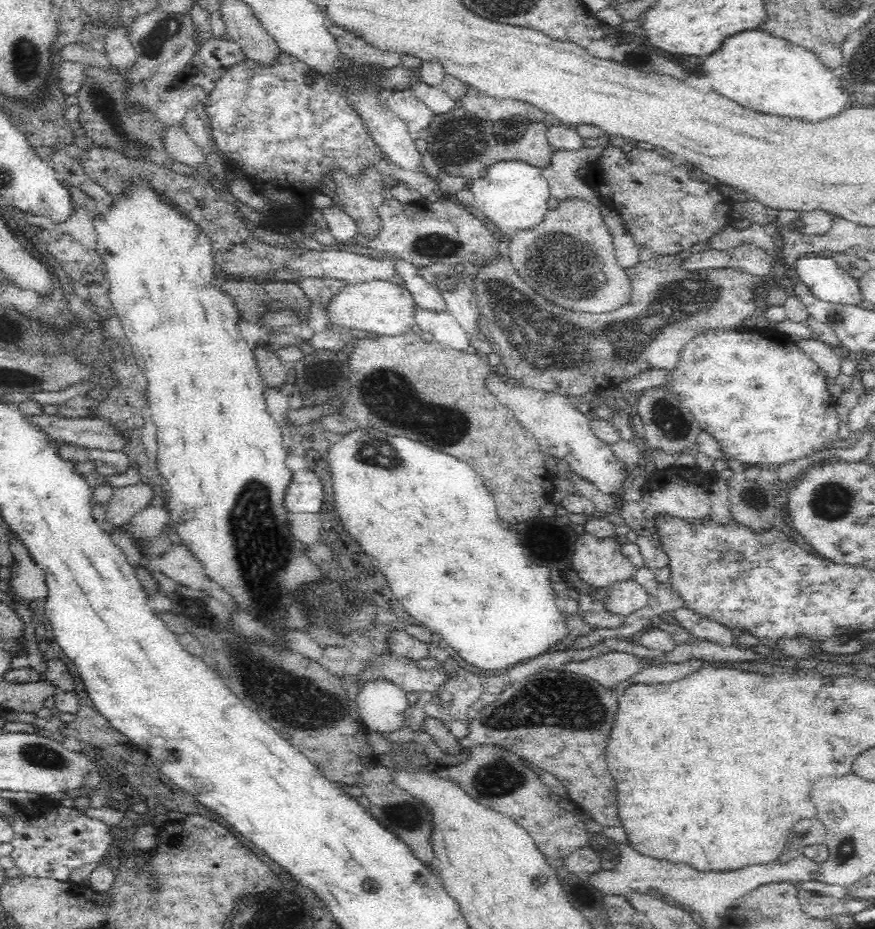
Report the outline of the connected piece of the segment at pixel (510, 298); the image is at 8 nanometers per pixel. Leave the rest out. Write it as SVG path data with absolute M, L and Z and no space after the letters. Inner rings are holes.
M503 255L496 260L492 260L492 264L484 266L484 268L478 268L478 274L474 279L474 292L475 299L477 300L477 307L479 308L480 316L486 319L486 326L488 326L490 336L492 336L492 345L494 346L496 352L500 356L501 364L505 365L507 368L507 376L515 378L518 380L518 384L524 385L525 387L530 387L534 389L548 389L557 393L562 393L568 396L582 396L586 392L594 390L606 390L608 387L617 386L620 382L640 374L642 371L654 368L662 368L672 370L675 364L680 358L681 348L697 334L712 330L713 328L722 329L737 329L741 324L744 324L746 318L754 316L756 310L758 310L758 290L764 288L764 286L773 287L778 285L776 278L778 275L770 272L766 276L752 275L740 269L740 267L734 267L732 265L721 268L710 270L690 270L684 267L684 259L677 258L676 256L654 256L650 260L638 262L638 264L633 267L623 269L626 278L628 279L629 286L631 286L631 291L629 292L629 300L627 303L620 305L620 308L613 310L612 312L604 312L600 314L573 311L570 309L562 308L550 300L544 298L540 293L536 292L520 275L518 271L514 268L514 265L505 259Z

